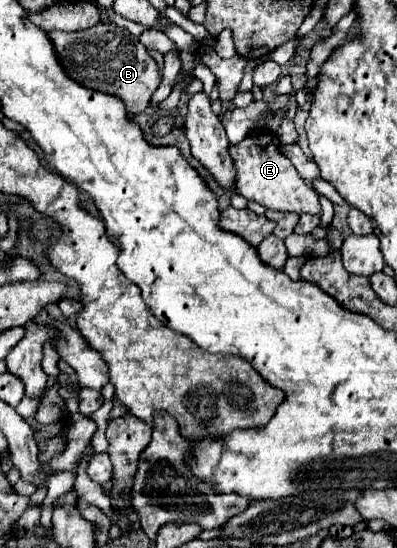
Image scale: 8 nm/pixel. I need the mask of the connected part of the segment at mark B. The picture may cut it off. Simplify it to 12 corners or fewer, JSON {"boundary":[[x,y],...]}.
{"boundary":[[127,28],[49,32],[65,72],[149,108],[157,62]]}

